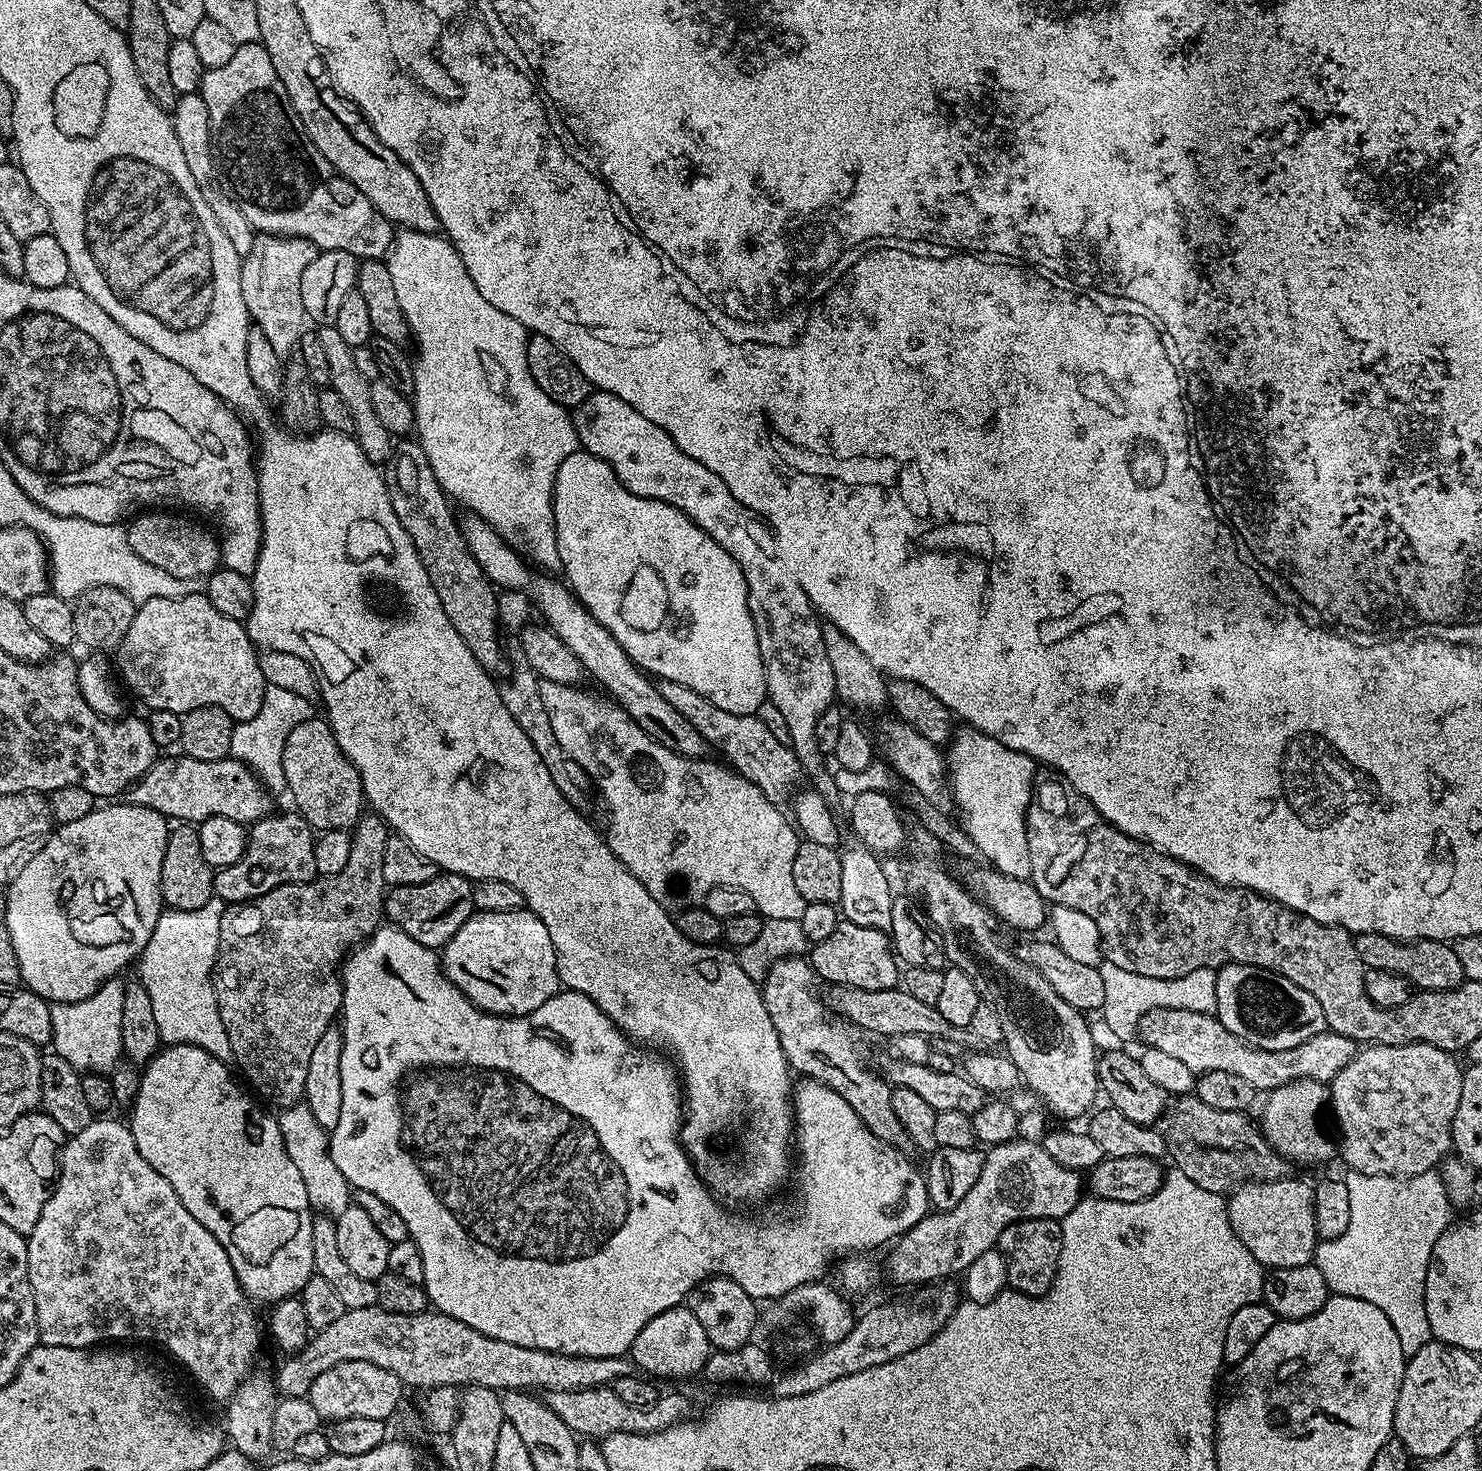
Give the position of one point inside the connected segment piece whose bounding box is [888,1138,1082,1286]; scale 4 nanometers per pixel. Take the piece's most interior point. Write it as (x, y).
(1019, 1181)

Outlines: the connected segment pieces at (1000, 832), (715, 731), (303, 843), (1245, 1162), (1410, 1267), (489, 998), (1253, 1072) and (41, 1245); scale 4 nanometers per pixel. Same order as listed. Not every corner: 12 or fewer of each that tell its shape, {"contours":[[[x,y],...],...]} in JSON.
{"contours":[[[976,728],[946,748],[959,823],[997,872],[1031,880],[1038,765]],[[682,682],[658,694],[735,771],[784,806],[802,780],[759,715],[730,714]],[[295,810],[248,828],[213,875],[225,905],[317,879],[313,829]],[[1167,1109],[1175,1171],[1202,1190],[1282,1180],[1289,1161],[1242,1112]],[[1436,1170],[1349,1171],[1329,1293],[1378,1306],[1404,1357],[1434,1339],[1424,1283],[1454,1205]],[[527,907],[473,911],[442,967],[472,1005],[529,1016],[562,988]],[[1153,1008],[1149,1048],[1197,1074],[1226,1070],[1261,1093],[1330,1082],[1357,1041],[1325,1030],[1290,1050],[1234,1038],[1210,1012]],[[125,1121],[27,1233],[40,1343],[161,1344],[210,1399],[260,1328]]]}

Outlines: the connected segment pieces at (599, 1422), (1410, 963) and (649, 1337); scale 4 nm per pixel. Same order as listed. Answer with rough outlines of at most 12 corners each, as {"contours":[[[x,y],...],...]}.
{"contours":[[[610,1386],[549,1392],[573,1434],[596,1442],[619,1432],[661,1432],[694,1416],[680,1392],[648,1408]],[[1355,937],[1365,968],[1406,978],[1425,992],[1464,983],[1462,962],[1442,940]],[[686,1306],[650,1318],[630,1359],[649,1377],[703,1373],[706,1330]]]}

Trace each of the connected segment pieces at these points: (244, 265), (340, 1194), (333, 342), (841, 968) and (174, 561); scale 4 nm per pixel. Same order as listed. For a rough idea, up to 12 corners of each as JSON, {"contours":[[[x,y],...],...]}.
{"contours":[[[257,235],[240,262],[251,323],[281,358],[306,331],[302,273],[318,249]],[[303,1102],[278,1119],[313,1209],[340,1216],[354,1196],[328,1156],[329,1129]],[[335,326],[318,335],[330,386],[354,418],[354,438],[369,462],[394,451],[378,422],[369,377]],[[841,919],[813,943],[825,985],[890,990],[902,968],[888,932]],[[148,510],[126,528],[130,550],[174,574],[222,564],[203,523]]]}

